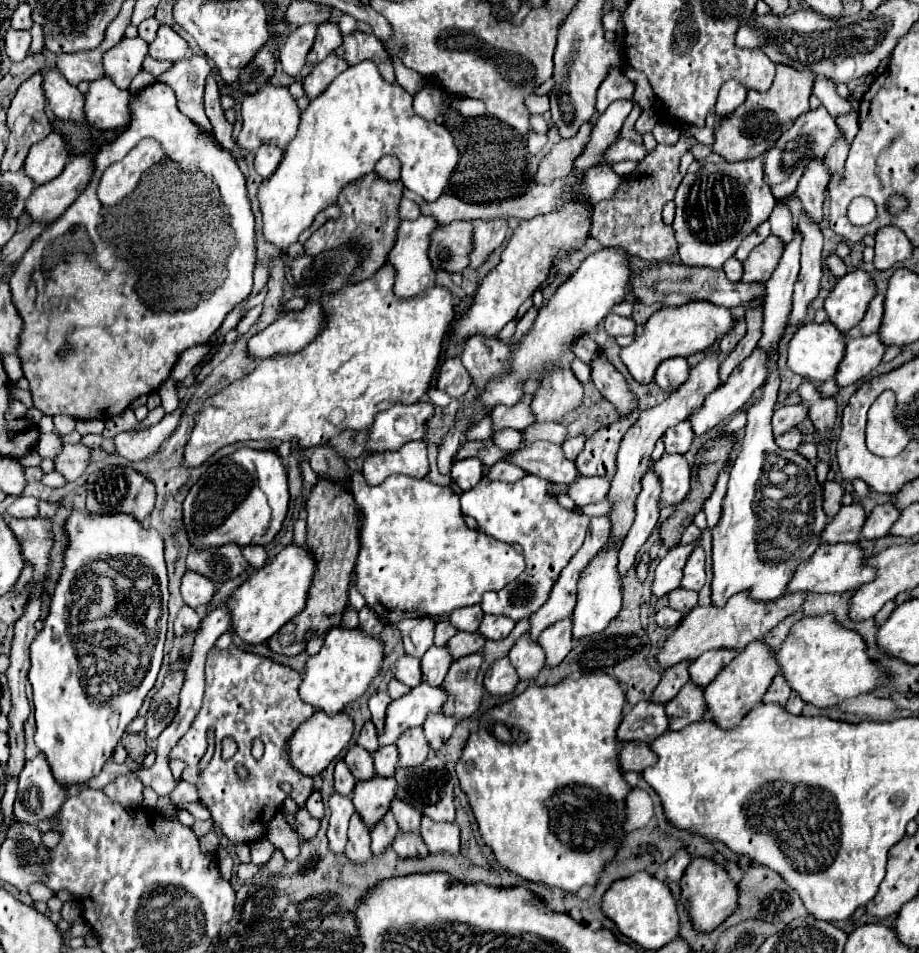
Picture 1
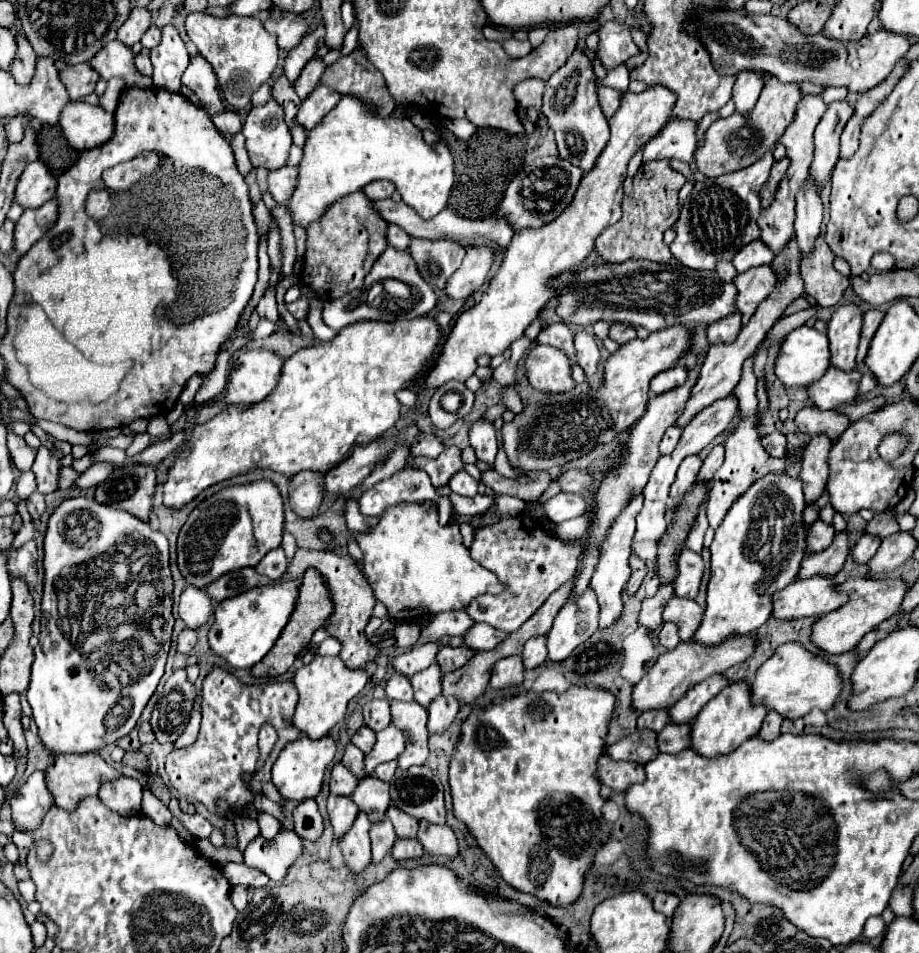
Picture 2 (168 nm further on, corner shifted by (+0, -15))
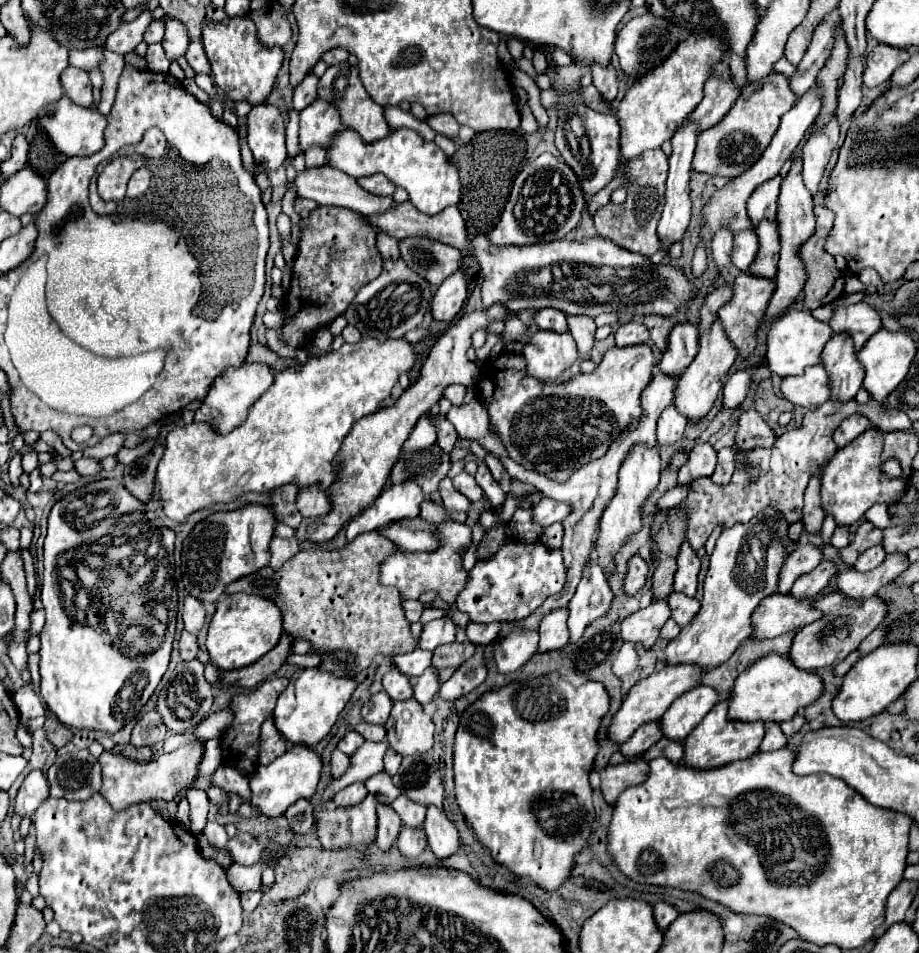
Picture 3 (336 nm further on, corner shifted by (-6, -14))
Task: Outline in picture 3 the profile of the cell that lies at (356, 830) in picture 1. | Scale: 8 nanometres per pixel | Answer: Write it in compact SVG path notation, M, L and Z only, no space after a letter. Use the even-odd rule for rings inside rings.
M368 794L364 802L348 808L324 808L314 820L316 836L326 850L352 846L366 850L376 838L376 798Z

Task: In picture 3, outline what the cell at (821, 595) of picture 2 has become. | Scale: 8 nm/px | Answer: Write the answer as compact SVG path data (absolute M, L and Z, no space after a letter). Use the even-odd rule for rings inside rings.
M772 594L752 612L752 626L756 626L752 638L768 640L786 632L796 632L816 618L820 618L820 612L812 606L812 600L796 600L790 594Z

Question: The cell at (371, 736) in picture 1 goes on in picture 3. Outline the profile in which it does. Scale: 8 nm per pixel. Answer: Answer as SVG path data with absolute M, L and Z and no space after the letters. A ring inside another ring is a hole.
M360 722L354 730L356 730L358 734L362 734L366 740L372 740L372 742L384 742L384 738L386 738L386 730L384 730L384 726L376 726L376 724Z

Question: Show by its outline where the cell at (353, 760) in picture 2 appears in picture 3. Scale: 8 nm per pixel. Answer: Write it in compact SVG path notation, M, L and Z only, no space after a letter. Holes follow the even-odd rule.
M350 730L350 732L348 732L348 734L338 742L338 748L340 748L342 752L346 752L348 756L352 756L352 754L362 746L362 742L364 742L364 738L360 738L358 732Z

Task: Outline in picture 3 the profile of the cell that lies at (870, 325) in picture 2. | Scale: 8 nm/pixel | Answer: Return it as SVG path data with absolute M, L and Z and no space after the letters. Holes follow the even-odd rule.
M866 302L838 306L832 314L830 328L838 334L850 334L856 352L866 344L866 340L882 328L882 320L874 308Z

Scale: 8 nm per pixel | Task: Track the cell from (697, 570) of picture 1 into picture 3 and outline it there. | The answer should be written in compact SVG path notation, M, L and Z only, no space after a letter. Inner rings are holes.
M684 542L678 552L678 570L674 574L674 590L686 596L694 596L698 586L698 572L700 572L700 560L696 552L690 548L690 544Z

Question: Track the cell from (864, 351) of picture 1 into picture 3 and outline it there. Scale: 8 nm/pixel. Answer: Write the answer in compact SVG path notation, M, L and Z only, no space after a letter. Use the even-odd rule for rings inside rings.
M822 364L808 366L808 370L804 370L802 376L782 378L780 392L782 392L782 398L792 402L794 406L818 408L820 404L830 400L828 374Z

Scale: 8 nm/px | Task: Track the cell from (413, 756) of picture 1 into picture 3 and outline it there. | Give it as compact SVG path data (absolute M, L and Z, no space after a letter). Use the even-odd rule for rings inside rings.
M414 698L394 702L392 714L386 722L386 732L388 746L400 752L402 756L430 752L434 744L432 718L422 710L422 706Z

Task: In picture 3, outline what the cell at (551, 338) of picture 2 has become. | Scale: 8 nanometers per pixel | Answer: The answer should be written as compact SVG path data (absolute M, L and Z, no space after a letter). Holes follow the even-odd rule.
M544 308L538 310L534 314L534 322L538 328L542 330L552 330L552 332L566 332L568 324L566 324L566 314L560 310L552 310L552 308Z

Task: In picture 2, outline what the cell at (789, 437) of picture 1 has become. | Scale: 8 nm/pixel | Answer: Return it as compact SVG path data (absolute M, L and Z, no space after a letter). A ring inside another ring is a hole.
M772 431L762 437L762 445L766 447L770 457L786 457L788 451L788 441L782 431Z

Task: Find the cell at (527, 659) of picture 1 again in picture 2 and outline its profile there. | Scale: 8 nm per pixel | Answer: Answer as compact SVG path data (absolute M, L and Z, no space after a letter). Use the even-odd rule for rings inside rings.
M536 637L536 639L530 639L526 645L524 645L524 651L522 651L522 661L524 661L524 667L526 669L536 669L540 667L548 657L548 651L546 651L546 637Z

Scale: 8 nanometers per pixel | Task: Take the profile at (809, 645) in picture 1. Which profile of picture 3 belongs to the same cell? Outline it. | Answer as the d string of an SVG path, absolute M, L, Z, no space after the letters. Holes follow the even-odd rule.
M768 654L746 668L734 680L730 698L728 698L728 718L730 720L744 720L744 722L784 722L790 720L796 712L802 712L808 704L812 704L822 692L822 680L816 674L796 668L786 656Z

